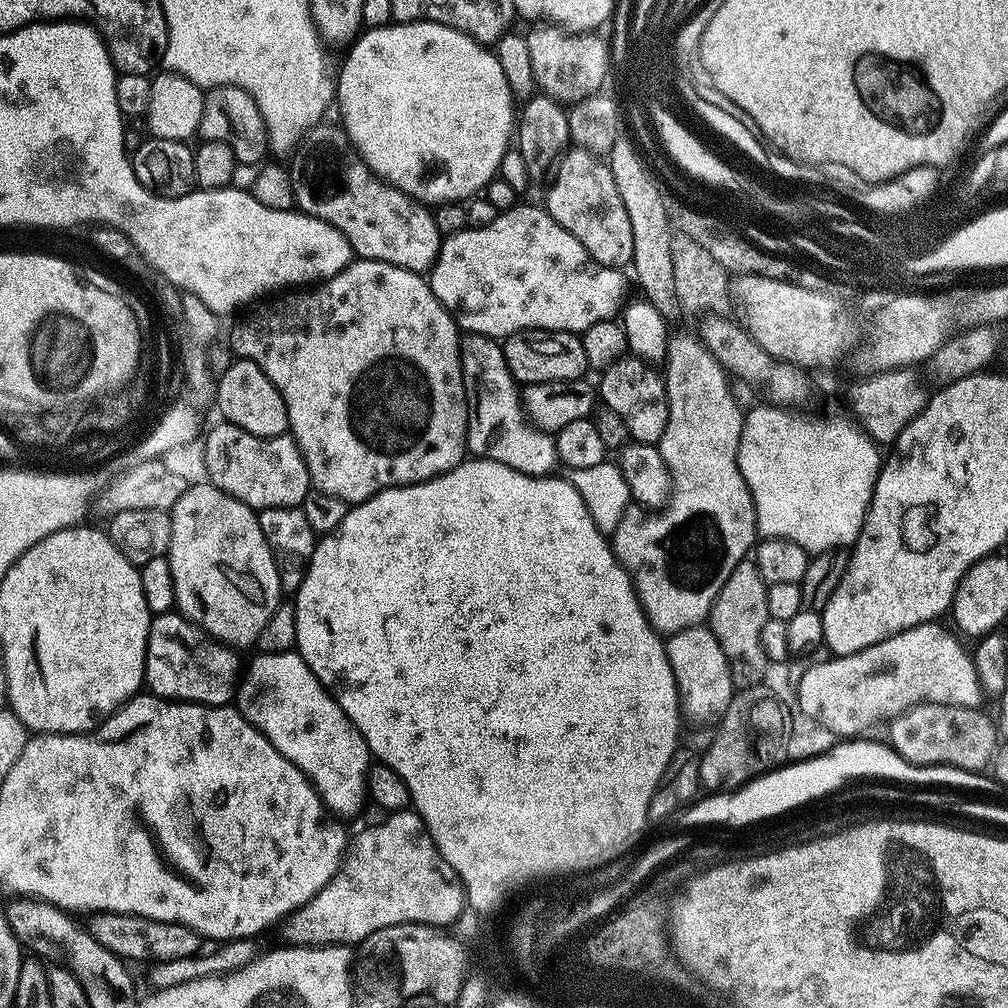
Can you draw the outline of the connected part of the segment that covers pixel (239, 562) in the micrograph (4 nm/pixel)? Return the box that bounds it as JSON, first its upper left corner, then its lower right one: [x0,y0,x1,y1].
[166,483,282,650]

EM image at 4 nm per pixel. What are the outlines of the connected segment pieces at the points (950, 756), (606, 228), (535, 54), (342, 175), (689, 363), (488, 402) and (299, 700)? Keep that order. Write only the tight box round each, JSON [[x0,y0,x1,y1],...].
[[887,704,998,772],[542,146,634,269],[526,26,609,102],[286,122,442,273],[610,332,758,634],[460,334,558,476],[234,650,370,818]]

